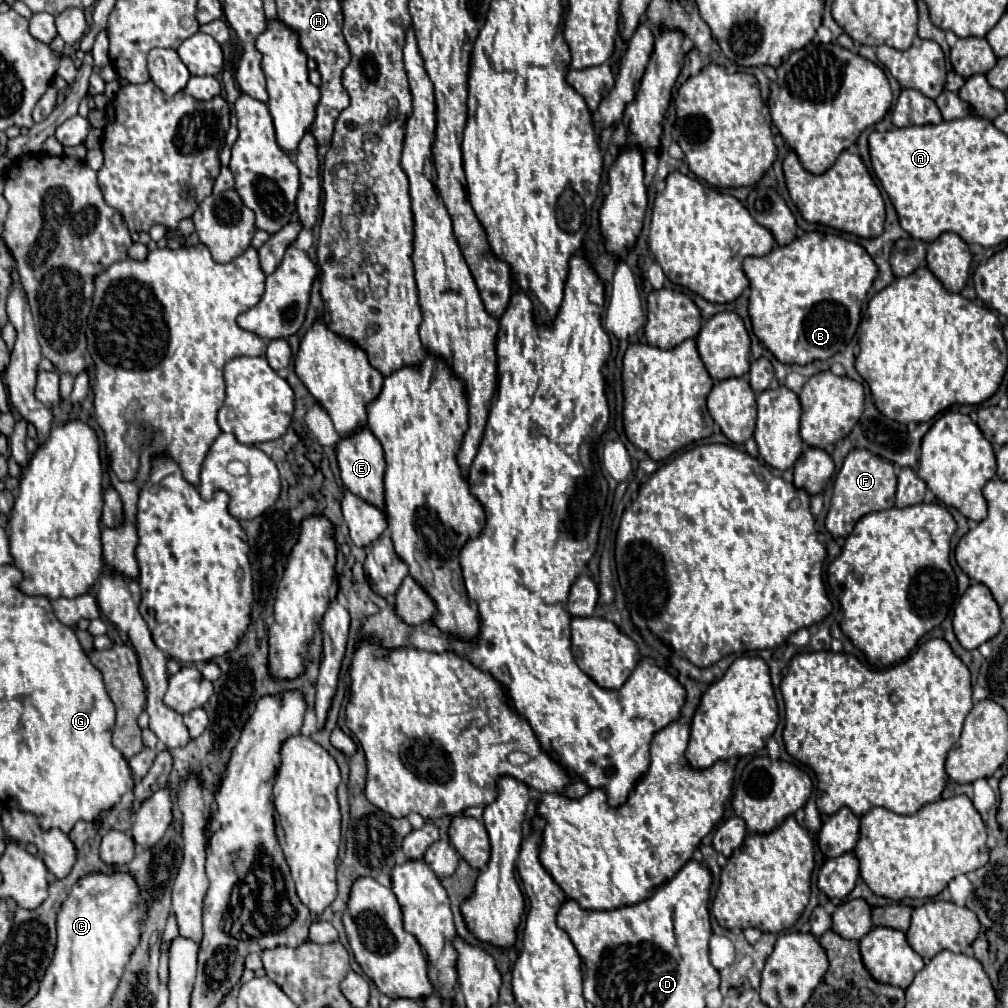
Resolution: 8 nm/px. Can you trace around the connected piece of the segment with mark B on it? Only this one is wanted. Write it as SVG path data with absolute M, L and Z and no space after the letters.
M807 232L787 246L773 248L765 256L747 256L743 270L751 282L749 316L753 332L783 364L811 364L813 360L825 360L843 352L857 330L861 306L879 274L873 258L861 244L829 232Z

